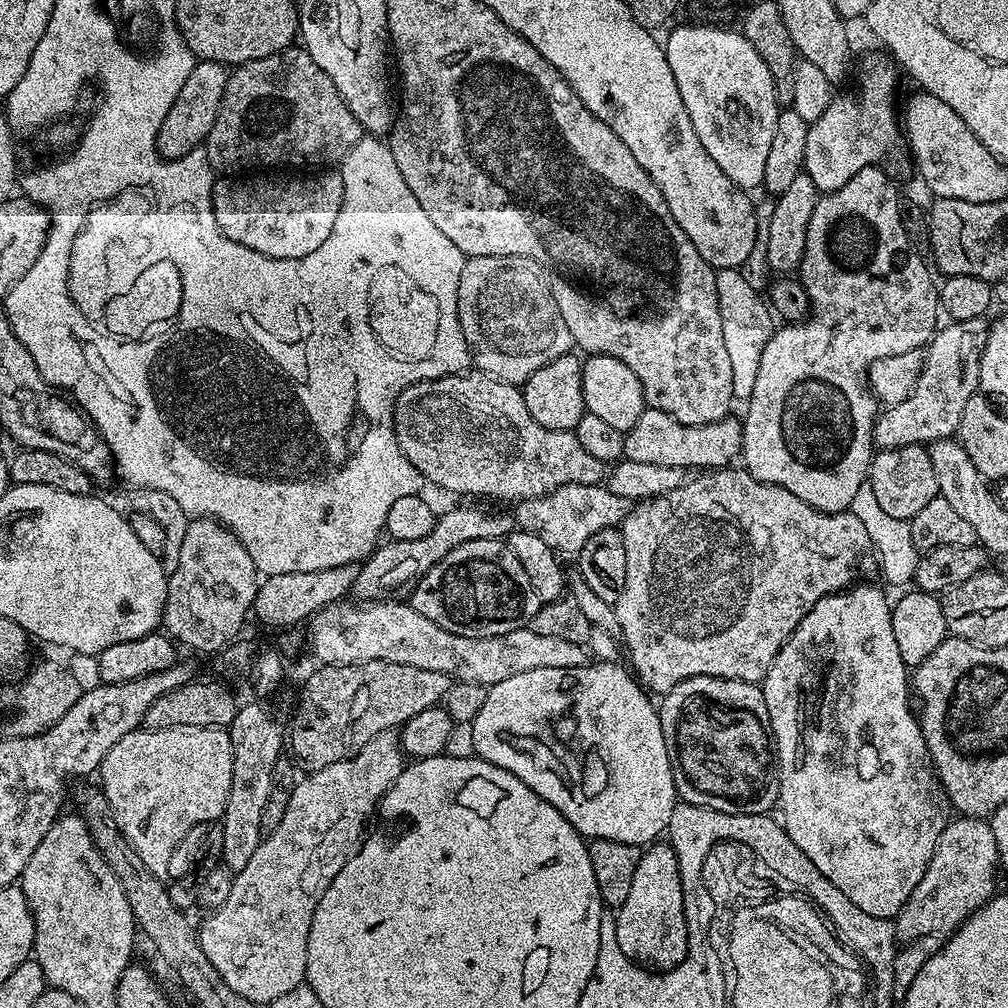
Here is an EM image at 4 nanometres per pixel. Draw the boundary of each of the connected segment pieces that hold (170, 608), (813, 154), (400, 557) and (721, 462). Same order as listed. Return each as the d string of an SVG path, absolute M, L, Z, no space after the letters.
M192 518L186 526L186 538L182 538L182 551L178 558L178 570L168 576L168 597L164 607L162 628L177 645L185 644L196 652L219 653L237 639L244 619L250 616L256 602L258 573L254 558L242 546L232 531L215 518Z
M875 51L861 64L859 61L854 72L856 89L849 96L833 95L822 118L808 126L806 146L810 149L810 175L821 194L846 186L858 170L883 165L883 160L890 159L899 150L900 144L902 148L898 104L896 108L898 68L883 51Z
M452 508L449 512L441 511L436 517L434 530L430 530L426 538L413 538L410 542L389 539L388 544L381 543L376 551L363 561L352 592L360 602L391 597L399 588L407 589L415 585L434 565L442 562L442 558L446 558L450 550L471 540L504 540L515 528L515 517L511 511L487 512L484 508Z
M645 407L642 418L624 433L624 459L653 466L674 466L685 470L726 468L741 455L744 430L739 419L725 418L713 424L683 424L657 408Z

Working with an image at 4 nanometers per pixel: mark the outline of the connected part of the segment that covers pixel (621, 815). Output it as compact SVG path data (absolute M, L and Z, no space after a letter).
M587 662L578 668L534 669L506 678L506 682L491 685L482 710L478 710L478 718L474 718L471 723L474 730L475 755L514 774L514 778L526 782L526 786L530 786L530 790L534 790L538 798L550 802L550 806L554 806L554 810L558 810L558 814L562 814L562 818L566 818L566 822L570 822L570 826L574 826L574 830L589 841L609 840L647 846L659 841L668 831L670 814L674 814L674 806L678 802L676 783L672 773L670 754L666 750L666 738L662 734L662 722L657 705L635 675L628 670L620 672L620 667L619 663Z

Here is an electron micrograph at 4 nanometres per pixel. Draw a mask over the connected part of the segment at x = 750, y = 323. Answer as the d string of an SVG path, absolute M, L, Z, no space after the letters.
M722 268L717 271L719 314L722 317L723 341L729 353L732 394L735 399L747 400L752 396L754 381L757 378L758 363L761 362L762 350L774 331L773 311L767 301L742 275L737 268Z

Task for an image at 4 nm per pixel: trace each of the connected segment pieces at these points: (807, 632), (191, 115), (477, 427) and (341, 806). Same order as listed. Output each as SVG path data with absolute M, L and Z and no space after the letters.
M857 583L842 592L822 598L798 622L794 634L782 646L782 650L774 658L770 670L764 676L762 687L766 698L766 710L770 714L770 729L774 741L774 755L780 770L780 799L778 812L784 815L782 827L789 839L822 870L822 874L858 910L866 914L874 914L874 918L892 920L900 913L902 906L914 894L914 886L922 882L922 874L926 874L926 866L934 854L934 846L938 846L938 838L942 834L946 823L946 815L940 809L942 804L942 789L940 781L936 779L936 770L932 767L932 756L926 746L926 738L920 729L917 713L908 705L910 700L910 668L902 662L902 654L898 654L898 642L894 642L894 626L892 625L892 604L884 597L883 587L875 588L872 584Z
M202 60L193 66L190 78L182 82L182 90L178 90L174 106L170 106L162 126L156 132L156 151L165 160L182 158L207 141L214 126L214 118L218 118L218 110L222 106L222 94L226 90L229 75L229 69L218 62Z
M468 370L458 376L443 376L437 380L419 380L416 384L406 386L406 390L402 390L402 394L396 399L394 427L400 452L406 454L406 458L410 458L412 465L419 470L429 485L437 484L438 487L445 488L448 492L461 492L464 496L489 496L492 500L519 502L535 496L545 496L547 492L553 492L558 486L599 484L606 476L605 465L600 464L598 458L586 454L586 450L582 450L582 446L578 446L575 431L546 430L546 426L538 426L538 422L534 422L534 418L530 418L530 410L526 410L523 391L517 385L495 380L493 376L487 376L486 373L479 370Z
M393 730L370 738L370 742L366 742L366 746L350 758L307 773L293 788L286 814L282 814L282 822L278 822L278 830L267 833L258 850L254 850L250 862L235 873L230 898L226 898L220 908L209 911L205 915L208 917L198 924L200 946L230 990L242 994L242 998L250 998L250 1002L257 1006L267 1006L274 1002L274 998L282 998L282 994L290 994L290 990L305 983L306 954L314 910L318 910L318 902L322 902L322 894L326 894L338 870L342 870L348 858L360 848L366 836L364 827L368 819L377 815L381 798L390 786L394 786L405 767L400 733Z

